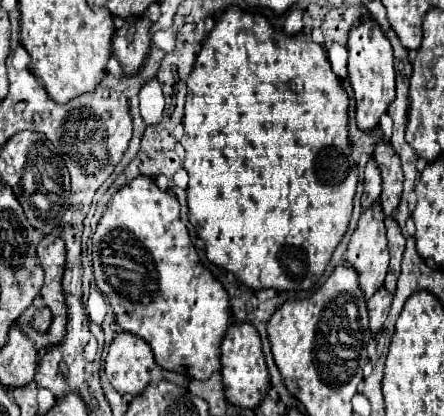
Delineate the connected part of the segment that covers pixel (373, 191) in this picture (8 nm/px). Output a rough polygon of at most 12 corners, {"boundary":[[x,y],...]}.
{"boundary":[[370,157],[364,171],[364,209],[380,197],[378,163]]}

